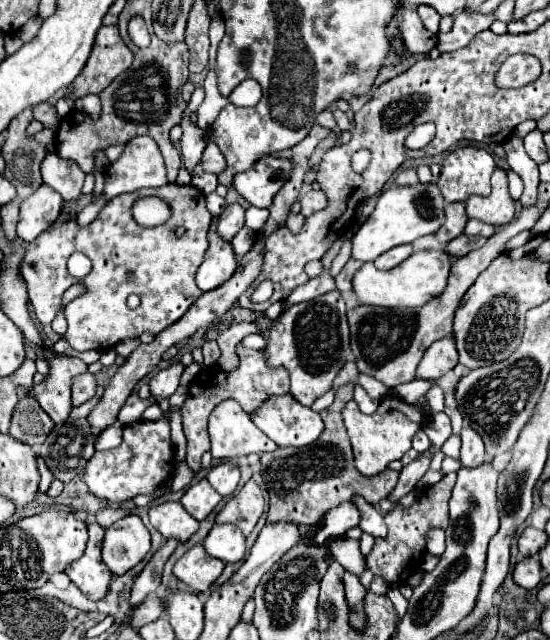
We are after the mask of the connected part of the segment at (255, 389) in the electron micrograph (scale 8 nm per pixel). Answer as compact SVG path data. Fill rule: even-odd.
M237 345L237 357L239 367L233 371L223 371L217 365L211 365L203 369L193 383L189 385L189 393L185 403L181 405L181 423L187 437L187 465L193 471L199 471L201 455L209 451L209 437L207 437L207 419L211 411L225 399L235 399L245 413L253 413L263 401L267 401L273 395L287 395L289 393L289 371L285 367L269 367L265 363L265 353L249 349L245 345Z

